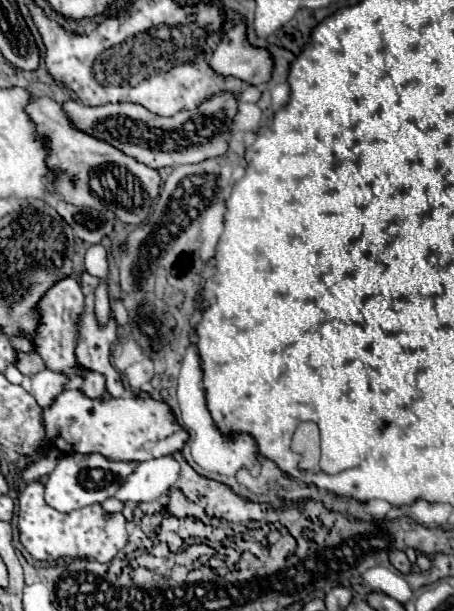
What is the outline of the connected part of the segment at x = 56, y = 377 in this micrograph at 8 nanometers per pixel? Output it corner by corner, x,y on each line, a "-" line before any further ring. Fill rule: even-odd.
44,369
44,371
40,371
38,375
32,377
32,397
38,401
38,405
42,409
46,409
54,403
58,393
64,391
68,381
70,381
68,375
64,375
60,371

